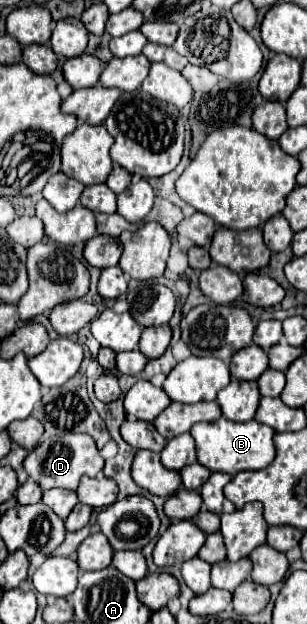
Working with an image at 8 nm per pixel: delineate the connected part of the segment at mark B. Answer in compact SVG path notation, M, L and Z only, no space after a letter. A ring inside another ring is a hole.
M220 417L212 423L196 423L190 429L190 435L196 441L198 463L208 467L210 471L236 475L246 469L264 469L274 461L274 429L254 419L248 423L232 423L226 417Z

